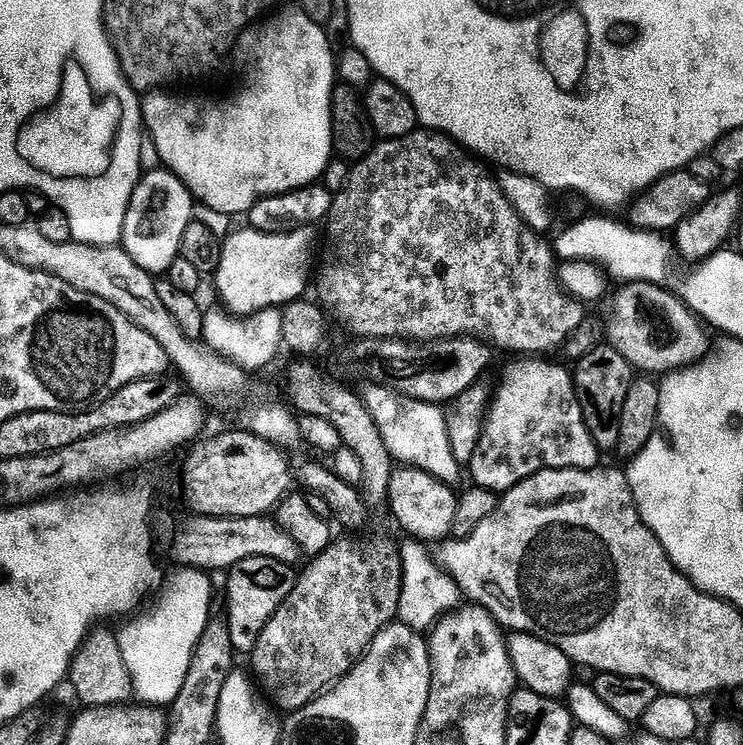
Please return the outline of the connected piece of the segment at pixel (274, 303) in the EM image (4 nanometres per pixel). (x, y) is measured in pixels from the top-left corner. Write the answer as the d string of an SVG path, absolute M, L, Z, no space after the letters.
M244 226L241 232L225 239L220 265L214 273L216 292L225 304L223 307L233 317L241 318L301 299L307 293L304 291L308 279L314 276L312 232L311 227L294 228L290 232L256 232L251 226Z

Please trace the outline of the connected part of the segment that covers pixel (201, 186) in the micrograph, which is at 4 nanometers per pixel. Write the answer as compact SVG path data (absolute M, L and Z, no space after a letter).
M293 10L293 12L277 11L269 15L263 21L264 29L256 36L256 49L252 52L252 69L248 72L248 85L237 96L229 100L187 100L180 94L169 94L161 90L145 95L142 100L142 115L150 144L156 147L160 160L167 171L172 172L179 180L188 187L197 201L200 200L208 208L221 212L224 216L236 216L246 214L257 202L266 196L277 196L279 192L289 192L295 188L301 188L307 184L319 181L333 159L332 151L332 89L338 83L336 75L337 57L332 56L332 44L328 41L329 33L321 25L315 24L305 12Z

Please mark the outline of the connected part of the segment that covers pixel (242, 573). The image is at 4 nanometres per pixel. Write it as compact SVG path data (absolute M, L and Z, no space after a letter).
M246 558L227 569L226 576L228 576L226 625L230 642L237 653L251 654L258 646L258 638L262 638L262 630L266 630L266 622L270 622L270 618L274 618L282 602L286 602L298 576L283 559L274 558Z

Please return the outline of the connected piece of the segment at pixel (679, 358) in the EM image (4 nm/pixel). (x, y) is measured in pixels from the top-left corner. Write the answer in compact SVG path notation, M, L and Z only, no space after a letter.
M627 283L614 300L608 340L640 374L667 374L699 365L710 350L709 331L680 297L663 285Z

